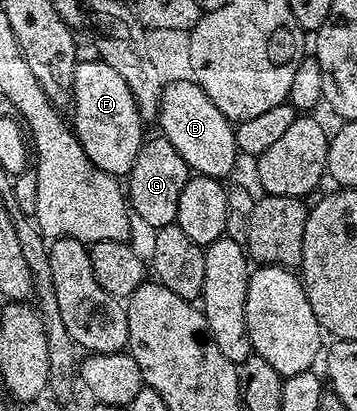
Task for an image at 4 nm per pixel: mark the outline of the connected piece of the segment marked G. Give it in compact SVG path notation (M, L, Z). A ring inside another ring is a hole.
M164 137L146 138L135 157L135 165L131 165L127 176L127 202L132 214L143 217L155 229L176 223L179 197L191 177L187 161L179 157L179 149L171 145Z

